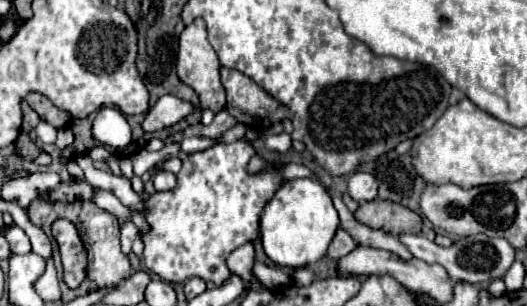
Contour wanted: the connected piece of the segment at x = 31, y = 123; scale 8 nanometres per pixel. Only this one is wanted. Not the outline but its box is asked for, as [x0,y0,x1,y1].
[22,102,40,132]

